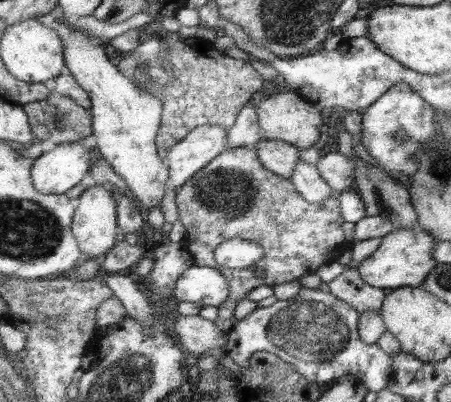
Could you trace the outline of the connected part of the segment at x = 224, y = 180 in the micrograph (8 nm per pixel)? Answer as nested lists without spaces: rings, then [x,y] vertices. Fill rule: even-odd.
[[[230,147],[224,150],[210,161],[206,167],[202,167],[188,183],[184,183],[176,191],[175,198],[178,210],[180,210],[180,222],[184,225],[187,234],[182,239],[188,251],[194,256],[196,263],[200,267],[212,267],[221,271],[228,279],[231,287],[231,294],[228,301],[220,305],[219,316],[215,323],[234,317],[236,305],[248,297],[250,291],[262,287],[262,285],[278,285],[278,283],[288,283],[317,273],[318,269],[326,263],[339,261],[342,253],[352,249],[351,242],[346,239],[346,233],[342,229],[345,216],[341,210],[340,200],[336,196],[328,198],[327,203],[310,203],[297,190],[291,179],[276,175],[273,171],[262,163],[258,155],[258,149],[250,147]],[[240,237],[242,239],[254,241],[264,247],[265,254],[262,259],[246,269],[230,269],[221,266],[215,258],[215,251],[224,241]],[[262,269],[266,272],[264,277],[258,278],[256,270]]]

